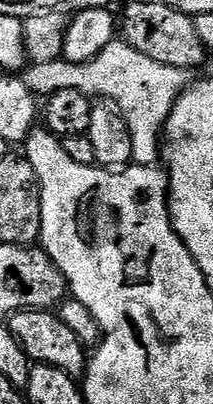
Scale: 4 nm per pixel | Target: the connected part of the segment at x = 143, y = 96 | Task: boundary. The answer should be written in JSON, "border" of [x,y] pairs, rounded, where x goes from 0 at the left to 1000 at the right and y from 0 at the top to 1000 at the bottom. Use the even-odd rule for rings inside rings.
{"border":[[[573,99],[474,119],[474,129],[413,153],[324,153],[291,141],[230,158],[113,171],[99,191],[164,238],[235,238],[277,223],[343,218],[437,248],[549,257],[624,347],[624,401],[638,411],[728,411],[751,399],[765,309],[784,304],[822,250],[887,210],[883,176],[793,168],[793,158],[737,158],[737,149],[700,149],[700,139],[643,129],[643,119]]]}

